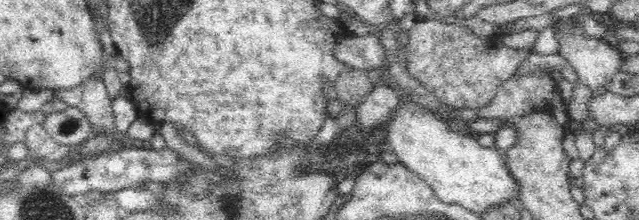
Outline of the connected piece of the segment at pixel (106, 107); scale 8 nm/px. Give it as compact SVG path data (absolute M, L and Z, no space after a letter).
M91 76L89 81L79 87L59 90L55 93L55 98L61 98L69 106L83 111L93 125L94 135L111 138L119 133L115 129L112 101L101 77L94 80Z

